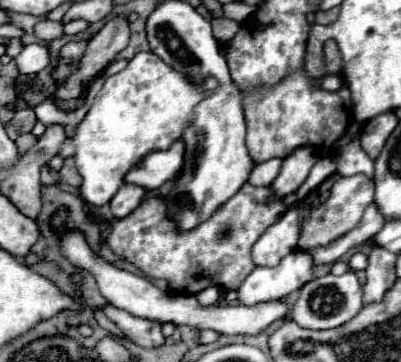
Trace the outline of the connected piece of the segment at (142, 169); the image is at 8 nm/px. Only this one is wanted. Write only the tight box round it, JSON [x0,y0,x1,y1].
[125,142,183,190]

